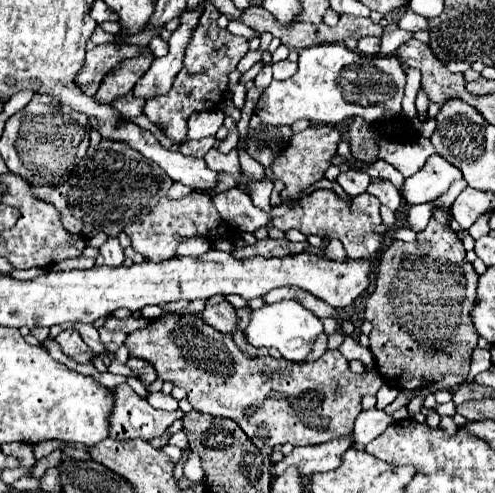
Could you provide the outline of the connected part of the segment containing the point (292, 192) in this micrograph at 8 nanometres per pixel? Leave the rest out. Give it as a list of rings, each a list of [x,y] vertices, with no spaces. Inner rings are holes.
[[[311,124],[303,132],[291,136],[289,144],[275,156],[275,160],[271,164],[273,176],[283,182],[283,190],[281,190],[281,200],[283,202],[291,200],[291,196],[299,196],[311,184],[325,178],[327,168],[333,164],[333,158],[337,156],[339,142],[341,142],[341,134],[339,134],[337,128],[319,126],[319,124]]]

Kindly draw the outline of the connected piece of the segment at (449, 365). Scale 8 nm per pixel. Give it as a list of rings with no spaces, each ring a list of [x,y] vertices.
[[[437,210],[431,216],[429,226],[421,234],[417,234],[415,242],[393,240],[385,248],[379,262],[375,292],[367,298],[365,306],[365,320],[371,320],[375,324],[373,332],[369,334],[369,350],[375,358],[375,366],[383,382],[393,386],[395,390],[399,390],[399,386],[403,390],[417,390],[443,380],[445,374],[469,374],[471,352],[475,350],[479,338],[471,320],[477,280],[477,272],[469,262],[465,262],[465,248],[461,238],[449,228],[445,210]]]

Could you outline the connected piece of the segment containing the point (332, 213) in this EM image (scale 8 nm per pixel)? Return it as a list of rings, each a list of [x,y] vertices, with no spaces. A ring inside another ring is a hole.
[[[315,190],[313,194],[301,198],[293,210],[289,210],[285,216],[273,218],[271,226],[287,232],[291,228],[301,230],[305,236],[309,234],[317,234],[321,238],[337,238],[343,242],[347,256],[351,260],[363,260],[363,258],[371,258],[371,254],[375,254],[381,246],[385,236],[377,234],[377,226],[381,224],[381,216],[379,216],[379,200],[371,194],[359,194],[351,200],[341,198],[337,192],[333,190]]]

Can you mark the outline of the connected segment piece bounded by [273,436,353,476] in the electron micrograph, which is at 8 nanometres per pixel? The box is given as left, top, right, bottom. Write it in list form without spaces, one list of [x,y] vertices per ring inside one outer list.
[[[335,438],[331,442],[323,442],[319,446],[303,446],[293,448],[281,462],[275,464],[273,476],[281,476],[289,466],[295,466],[303,476],[311,476],[315,472],[331,472],[339,466],[341,454],[353,446],[353,438]]]

